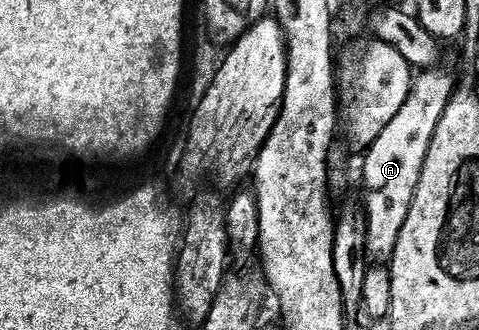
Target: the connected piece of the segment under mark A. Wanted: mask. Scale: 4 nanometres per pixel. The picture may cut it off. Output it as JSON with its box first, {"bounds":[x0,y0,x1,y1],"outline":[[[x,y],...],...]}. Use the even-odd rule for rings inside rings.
{"bounds":[362,65,456,260],"outline":[[[441,65],[419,69],[410,79],[410,91],[400,104],[396,116],[380,128],[376,140],[365,147],[362,158],[362,186],[366,189],[364,213],[366,216],[366,252],[371,259],[386,260],[394,250],[396,236],[404,228],[404,216],[412,204],[416,184],[420,180],[420,168],[424,168],[424,156],[432,144],[432,134],[444,108],[454,94],[456,84]]]}

